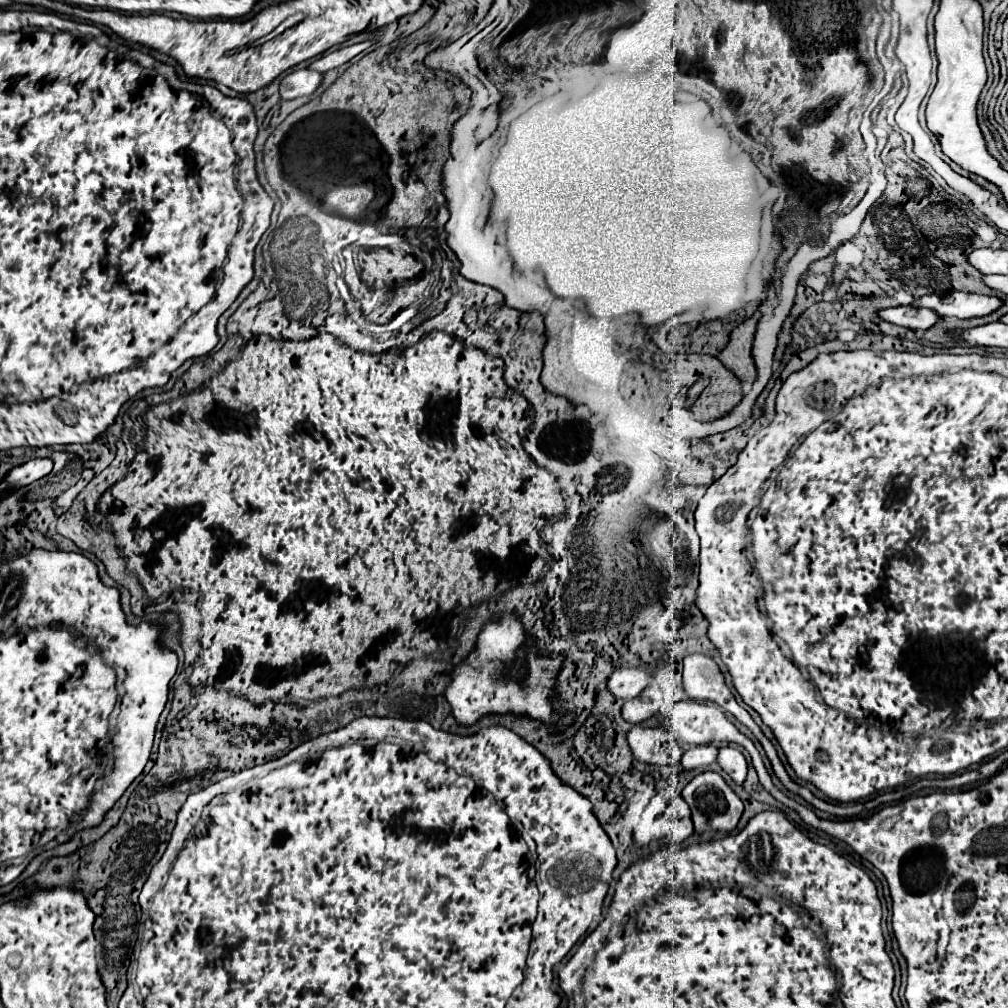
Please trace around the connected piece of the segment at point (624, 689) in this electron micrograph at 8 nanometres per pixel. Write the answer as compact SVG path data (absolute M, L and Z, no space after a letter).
M619 669L609 677L607 687L619 699L633 699L647 689L651 681L653 675L647 669Z

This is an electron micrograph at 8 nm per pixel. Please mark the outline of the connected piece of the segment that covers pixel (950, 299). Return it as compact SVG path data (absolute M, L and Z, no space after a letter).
M951 291L949 295L927 295L921 297L919 301L921 307L933 307L943 317L959 317L959 319L985 317L1003 305L1003 301L995 295L977 295L963 291Z

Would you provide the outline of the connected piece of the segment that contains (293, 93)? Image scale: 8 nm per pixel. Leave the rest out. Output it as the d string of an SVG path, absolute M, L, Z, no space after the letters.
M313 69L293 71L291 75L283 77L283 81L281 81L281 97L297 99L303 95L311 95L321 85L321 81L323 81L323 73L317 73Z

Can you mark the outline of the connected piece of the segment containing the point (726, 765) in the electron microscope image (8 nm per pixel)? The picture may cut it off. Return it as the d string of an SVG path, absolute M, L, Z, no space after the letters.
M721 747L719 749L719 757L717 757L719 765L733 777L733 781L737 785L741 785L747 777L747 759L745 755L739 751L739 749L733 749L733 747Z

